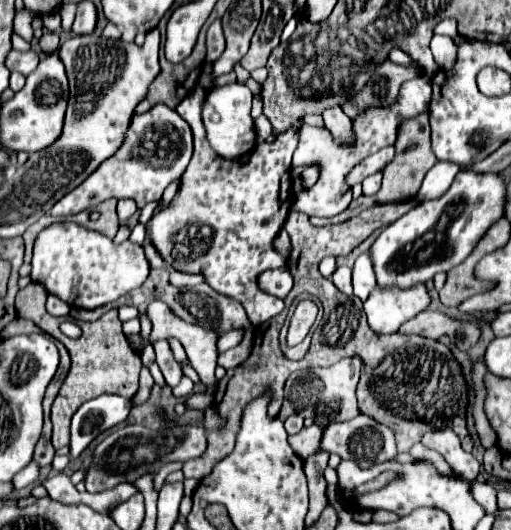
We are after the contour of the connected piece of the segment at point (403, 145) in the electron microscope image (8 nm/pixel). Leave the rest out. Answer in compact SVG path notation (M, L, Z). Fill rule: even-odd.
M420 116L418 120L410 120L410 122L402 124L402 130L400 130L398 142L396 142L396 150L398 150L398 156L390 162L390 166L386 166L382 188L374 196L376 202L378 200L380 202L386 202L386 200L412 200L418 194L426 172L436 164L436 156L430 150L430 124L428 124L426 116Z

